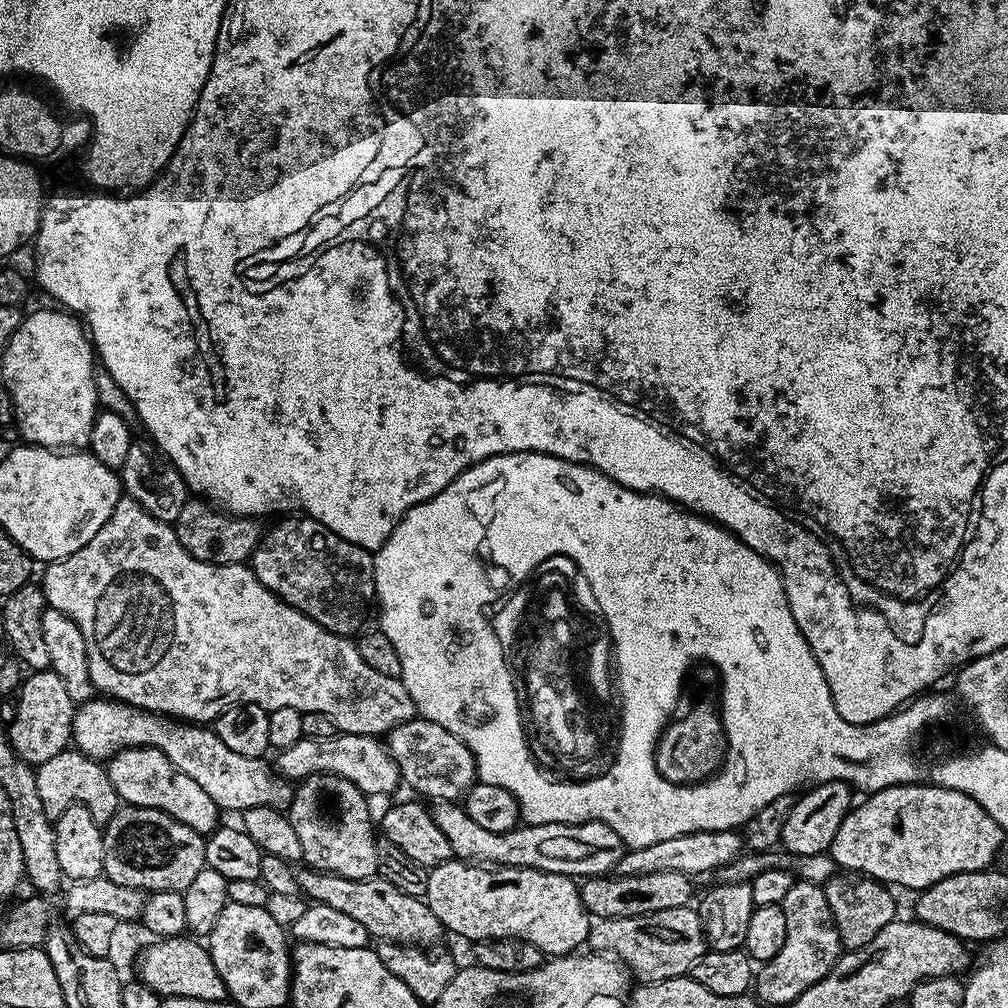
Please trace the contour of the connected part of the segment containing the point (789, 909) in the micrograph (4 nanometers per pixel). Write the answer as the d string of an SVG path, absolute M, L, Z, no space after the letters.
M797 879L779 906L782 914L786 914L786 942L782 942L782 950L778 950L774 959L763 961L755 973L754 996L761 1005L786 1006L794 1002L802 990L810 990L814 982L830 974L842 952L838 926L834 914L830 914L830 904L821 885Z

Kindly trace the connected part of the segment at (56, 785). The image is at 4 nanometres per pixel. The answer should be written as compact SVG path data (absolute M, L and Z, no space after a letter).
M65 750L54 754L50 762L42 762L36 768L38 782L38 798L42 798L42 810L46 810L46 818L56 821L71 804L81 804L94 814L94 818L102 826L122 806L120 795L114 790L114 782L110 782L108 769L99 760L91 760L85 752Z

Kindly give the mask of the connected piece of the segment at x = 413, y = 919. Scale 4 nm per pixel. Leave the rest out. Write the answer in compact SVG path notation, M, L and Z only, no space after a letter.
M307 866L297 871L296 877L300 883L301 893L309 901L331 906L334 910L342 910L342 914L350 914L350 918L362 922L369 937L377 941L410 944L428 950L433 947L431 944L438 943L443 936L446 936L444 925L438 922L434 910L430 910L427 902L418 896L402 894L398 886L390 886L390 882L385 880L342 878L338 874L318 872L315 868Z

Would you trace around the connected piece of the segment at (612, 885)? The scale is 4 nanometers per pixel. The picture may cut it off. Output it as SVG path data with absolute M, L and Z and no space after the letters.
M657 870L654 874L618 876L605 874L587 877L580 884L580 897L589 917L596 920L606 918L630 918L642 914L654 914L658 910L686 908L692 900L693 877L678 874L678 870Z

